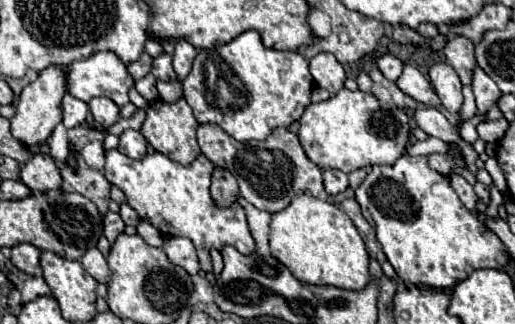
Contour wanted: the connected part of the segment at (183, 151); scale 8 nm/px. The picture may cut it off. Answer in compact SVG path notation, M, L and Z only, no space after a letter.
M181 98L179 102L163 102L163 100L157 100L157 102L151 102L149 108L147 108L147 118L143 122L143 136L145 140L159 152L163 152L165 156L169 156L171 160L183 164L183 166L189 166L199 154L199 144L197 144L197 120L193 116L193 110L189 108L189 104Z

